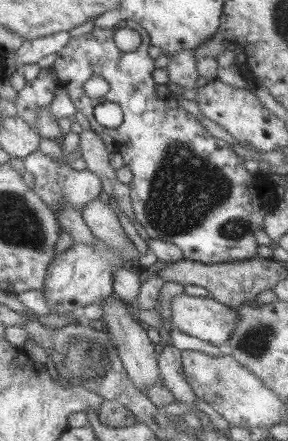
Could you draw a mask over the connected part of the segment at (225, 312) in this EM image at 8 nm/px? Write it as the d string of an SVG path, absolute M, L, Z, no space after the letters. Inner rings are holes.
M184 292L170 299L171 321L182 333L224 348L237 324L237 311L209 295L196 297Z

